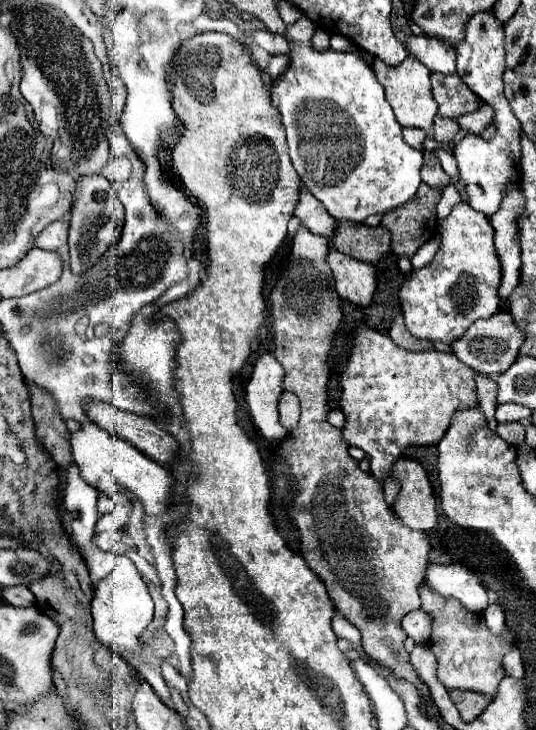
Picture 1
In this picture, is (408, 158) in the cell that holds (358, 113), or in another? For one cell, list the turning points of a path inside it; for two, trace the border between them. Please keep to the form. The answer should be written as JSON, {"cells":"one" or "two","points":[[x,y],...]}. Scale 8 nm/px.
{"cells":"one","points":[[362,127],[395,146]]}

